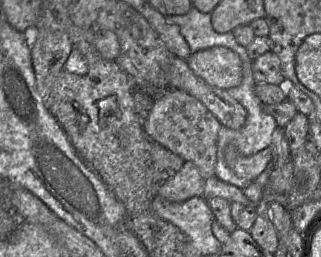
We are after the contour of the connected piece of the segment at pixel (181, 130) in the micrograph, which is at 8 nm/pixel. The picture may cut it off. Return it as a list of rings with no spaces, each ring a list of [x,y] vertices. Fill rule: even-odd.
[[[170,89],[153,101],[148,118],[143,121],[145,133],[185,162],[192,162],[204,178],[215,176],[218,136],[221,124],[215,116],[195,97]]]

